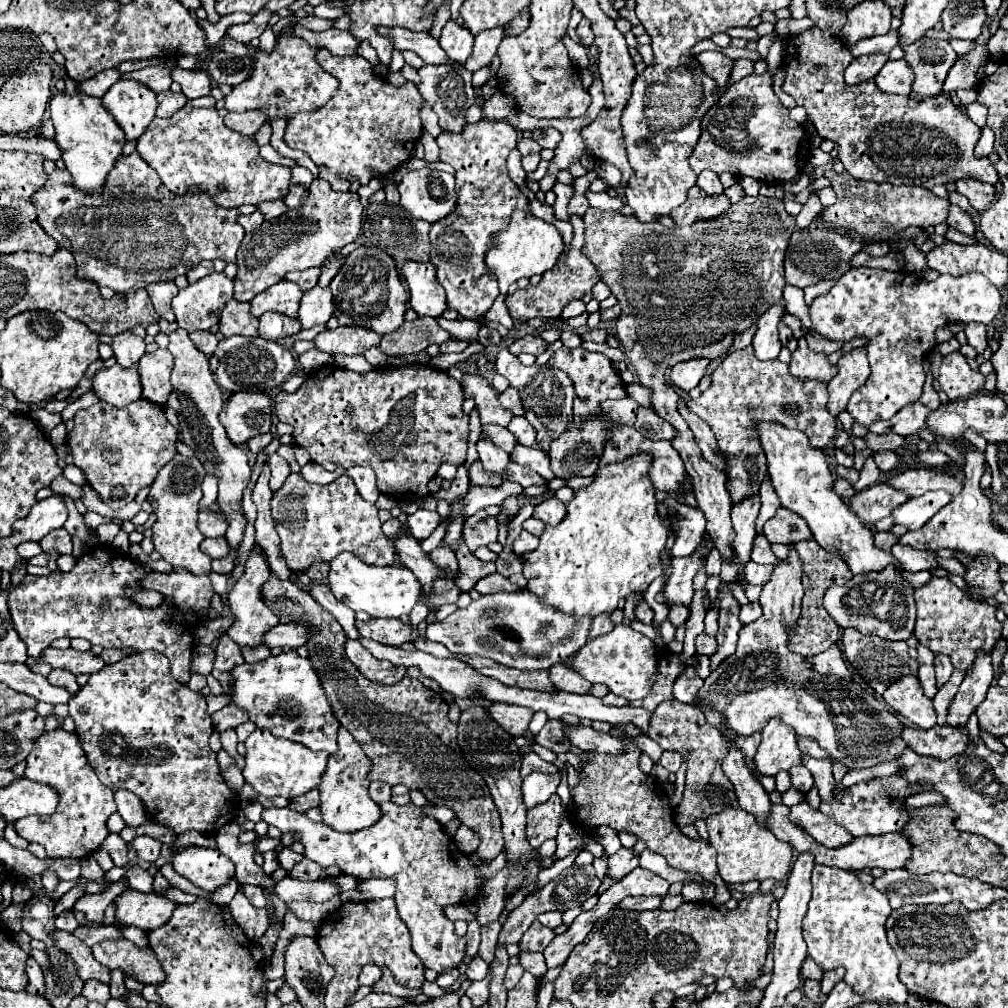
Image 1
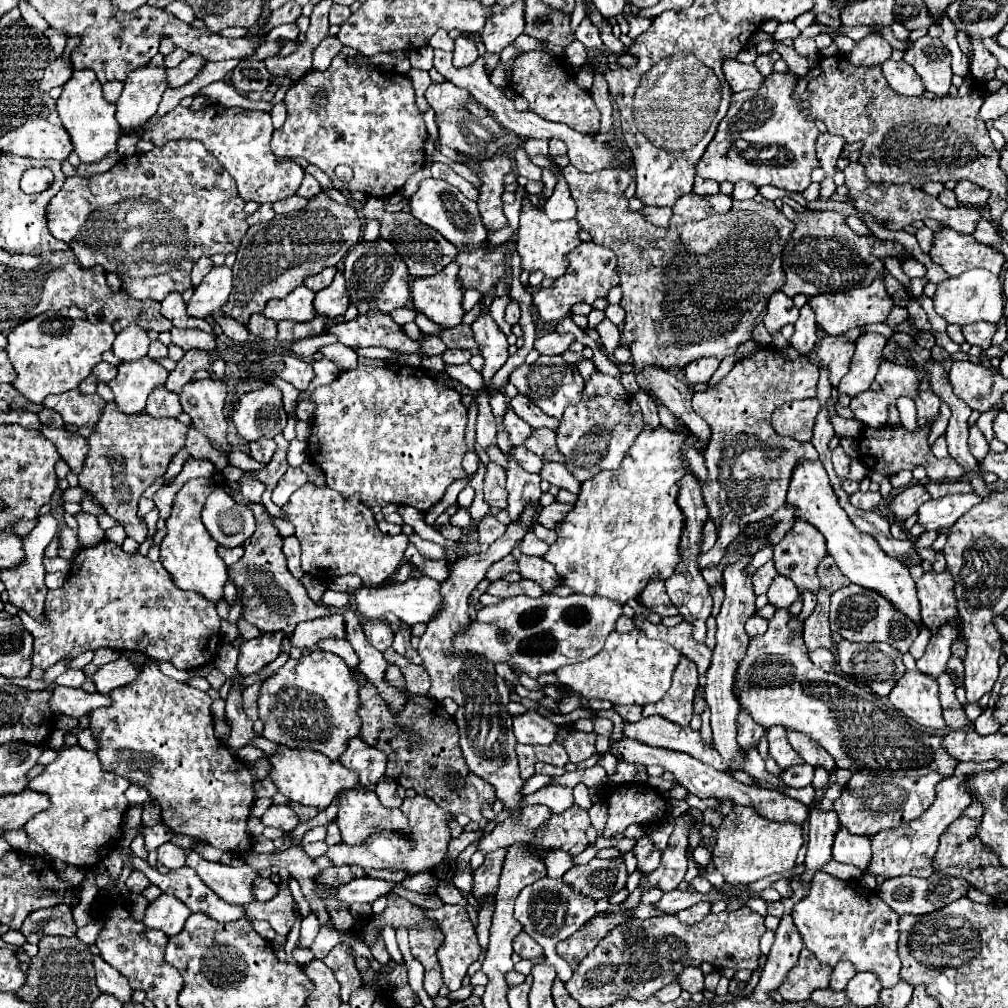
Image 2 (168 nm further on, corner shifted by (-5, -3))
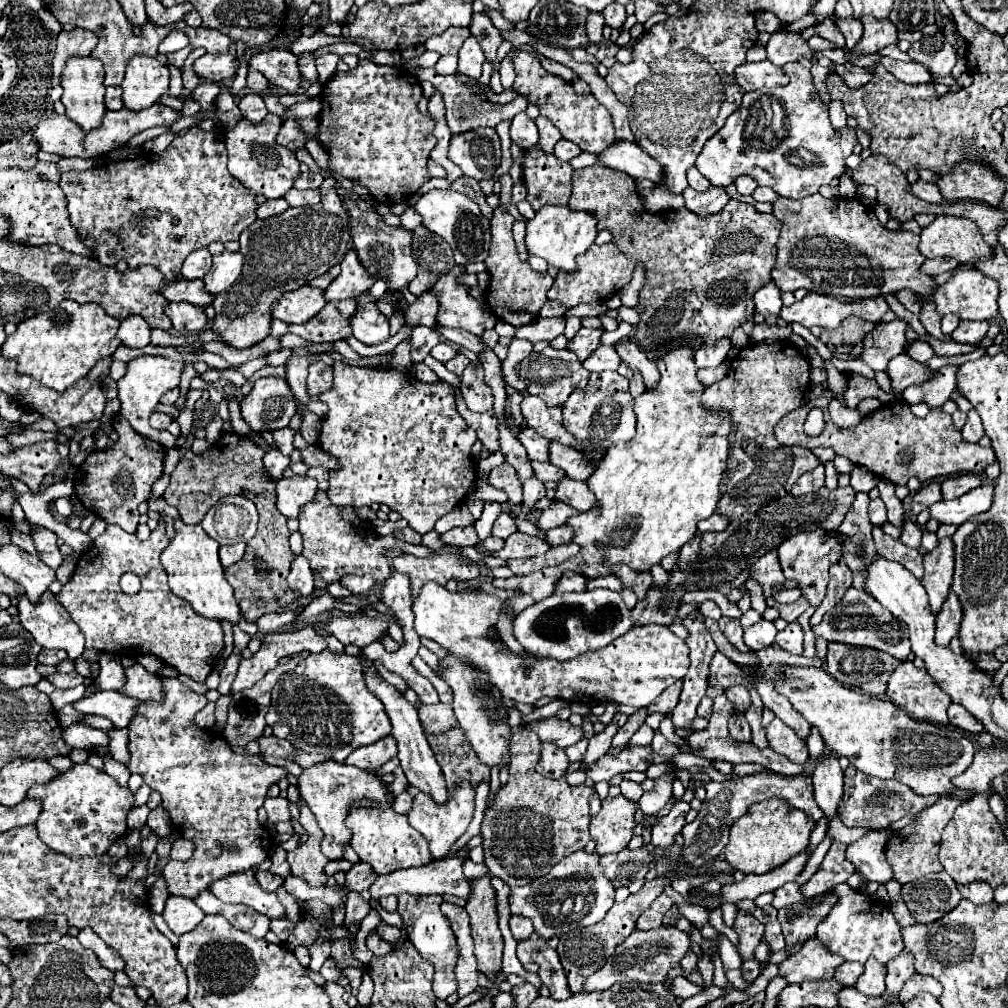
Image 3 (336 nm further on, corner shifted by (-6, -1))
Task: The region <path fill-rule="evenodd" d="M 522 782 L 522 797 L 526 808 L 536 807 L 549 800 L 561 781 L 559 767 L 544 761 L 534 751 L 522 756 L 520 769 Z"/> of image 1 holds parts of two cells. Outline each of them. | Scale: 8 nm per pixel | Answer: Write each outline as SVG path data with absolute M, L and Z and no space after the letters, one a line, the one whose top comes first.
M531 750L522 756L520 769L521 778L525 778L533 772L553 774L559 772L559 767L553 763L544 761L539 755L537 755L537 753Z
M533 772L524 778L522 782L522 797L526 808L536 807L549 800L561 781L561 773L539 773Z

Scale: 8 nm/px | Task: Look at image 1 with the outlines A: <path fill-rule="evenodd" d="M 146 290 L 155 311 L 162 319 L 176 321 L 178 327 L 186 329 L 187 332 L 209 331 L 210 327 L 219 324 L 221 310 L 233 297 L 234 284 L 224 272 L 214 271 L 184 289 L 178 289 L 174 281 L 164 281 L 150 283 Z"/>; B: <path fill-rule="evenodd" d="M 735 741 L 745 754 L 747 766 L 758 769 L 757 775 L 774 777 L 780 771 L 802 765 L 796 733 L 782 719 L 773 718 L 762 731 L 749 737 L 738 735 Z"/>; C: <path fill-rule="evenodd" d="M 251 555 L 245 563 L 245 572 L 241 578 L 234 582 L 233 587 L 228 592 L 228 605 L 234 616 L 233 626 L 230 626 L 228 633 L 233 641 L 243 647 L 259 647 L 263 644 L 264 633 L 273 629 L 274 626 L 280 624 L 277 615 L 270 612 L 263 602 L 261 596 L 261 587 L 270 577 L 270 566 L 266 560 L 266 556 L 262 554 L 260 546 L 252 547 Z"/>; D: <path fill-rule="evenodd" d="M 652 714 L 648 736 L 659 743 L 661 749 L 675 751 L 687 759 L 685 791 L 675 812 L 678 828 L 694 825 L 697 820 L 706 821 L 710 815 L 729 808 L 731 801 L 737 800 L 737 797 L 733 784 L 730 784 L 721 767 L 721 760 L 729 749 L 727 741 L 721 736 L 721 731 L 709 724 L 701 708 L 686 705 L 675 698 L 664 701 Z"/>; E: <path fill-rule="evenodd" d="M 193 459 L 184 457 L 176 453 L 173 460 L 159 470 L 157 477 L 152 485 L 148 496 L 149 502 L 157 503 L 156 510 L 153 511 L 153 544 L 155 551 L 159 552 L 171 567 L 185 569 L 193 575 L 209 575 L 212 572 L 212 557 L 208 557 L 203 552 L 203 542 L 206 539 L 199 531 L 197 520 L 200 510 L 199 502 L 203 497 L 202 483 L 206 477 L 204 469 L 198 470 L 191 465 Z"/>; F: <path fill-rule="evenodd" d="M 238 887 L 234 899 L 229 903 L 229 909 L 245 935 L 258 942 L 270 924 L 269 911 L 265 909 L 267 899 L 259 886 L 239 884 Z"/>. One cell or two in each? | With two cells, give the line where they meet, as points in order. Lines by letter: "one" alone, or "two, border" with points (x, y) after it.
A: two, border (180, 289), (171, 300), (171, 307), (176, 320)
B: two, border (760, 732), (761, 737), (753, 755), (754, 766)
C: one
D: one
E: one
F: two, border (244, 885), (242, 887), (244, 896), (253, 905), (264, 908)

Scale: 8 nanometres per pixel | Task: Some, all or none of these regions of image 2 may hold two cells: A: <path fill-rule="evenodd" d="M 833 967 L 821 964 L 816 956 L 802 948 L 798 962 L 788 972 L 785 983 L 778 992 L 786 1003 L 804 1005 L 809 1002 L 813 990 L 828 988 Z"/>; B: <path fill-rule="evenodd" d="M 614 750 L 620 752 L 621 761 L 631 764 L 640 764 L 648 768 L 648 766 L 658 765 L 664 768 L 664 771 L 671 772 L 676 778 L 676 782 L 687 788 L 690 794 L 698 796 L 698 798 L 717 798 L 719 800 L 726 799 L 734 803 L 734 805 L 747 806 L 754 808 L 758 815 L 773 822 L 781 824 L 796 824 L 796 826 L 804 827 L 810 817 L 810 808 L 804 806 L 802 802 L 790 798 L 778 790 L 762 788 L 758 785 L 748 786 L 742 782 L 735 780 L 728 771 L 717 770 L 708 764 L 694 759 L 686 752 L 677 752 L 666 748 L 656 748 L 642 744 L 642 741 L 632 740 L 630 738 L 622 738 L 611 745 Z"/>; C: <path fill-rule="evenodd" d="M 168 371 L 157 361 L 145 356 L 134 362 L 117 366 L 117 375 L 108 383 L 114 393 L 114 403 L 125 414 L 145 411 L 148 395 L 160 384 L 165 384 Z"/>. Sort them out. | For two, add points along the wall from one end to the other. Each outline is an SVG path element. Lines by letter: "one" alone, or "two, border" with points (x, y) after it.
A: one
B: one
C: one

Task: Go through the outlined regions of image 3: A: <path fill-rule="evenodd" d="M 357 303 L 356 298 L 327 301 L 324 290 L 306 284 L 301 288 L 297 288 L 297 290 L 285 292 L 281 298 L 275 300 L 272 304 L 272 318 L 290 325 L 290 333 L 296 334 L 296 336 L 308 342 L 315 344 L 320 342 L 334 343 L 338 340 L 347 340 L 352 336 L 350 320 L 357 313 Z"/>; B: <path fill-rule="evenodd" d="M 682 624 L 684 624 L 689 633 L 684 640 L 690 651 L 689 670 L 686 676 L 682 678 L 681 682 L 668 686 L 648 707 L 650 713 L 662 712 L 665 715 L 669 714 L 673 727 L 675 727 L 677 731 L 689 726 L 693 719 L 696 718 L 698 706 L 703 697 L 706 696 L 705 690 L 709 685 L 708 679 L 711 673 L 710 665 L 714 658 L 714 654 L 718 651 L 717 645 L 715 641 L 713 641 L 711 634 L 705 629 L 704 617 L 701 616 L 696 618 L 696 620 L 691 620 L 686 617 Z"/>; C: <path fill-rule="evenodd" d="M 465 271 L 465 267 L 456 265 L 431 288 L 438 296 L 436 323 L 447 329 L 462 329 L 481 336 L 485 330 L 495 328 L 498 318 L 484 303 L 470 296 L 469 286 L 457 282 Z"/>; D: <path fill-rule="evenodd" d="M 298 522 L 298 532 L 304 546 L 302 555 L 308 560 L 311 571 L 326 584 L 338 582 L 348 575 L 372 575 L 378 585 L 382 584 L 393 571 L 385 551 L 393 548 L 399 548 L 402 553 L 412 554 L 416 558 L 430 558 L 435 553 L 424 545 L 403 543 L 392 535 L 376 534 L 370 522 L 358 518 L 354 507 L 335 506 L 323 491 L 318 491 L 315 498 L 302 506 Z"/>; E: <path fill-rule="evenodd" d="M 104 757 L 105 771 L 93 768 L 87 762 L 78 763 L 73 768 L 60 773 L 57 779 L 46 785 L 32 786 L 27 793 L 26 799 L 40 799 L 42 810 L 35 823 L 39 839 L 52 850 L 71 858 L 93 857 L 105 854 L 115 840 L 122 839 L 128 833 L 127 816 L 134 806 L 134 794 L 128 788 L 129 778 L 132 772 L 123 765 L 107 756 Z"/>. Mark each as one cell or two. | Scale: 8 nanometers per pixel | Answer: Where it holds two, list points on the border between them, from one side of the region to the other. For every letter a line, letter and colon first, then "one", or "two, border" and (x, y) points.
A: two, border (328, 301), (313, 317), (302, 323), (292, 323), (290, 325)
B: two, border (681, 682), (678, 701), (670, 714)
C: one
D: one
E: two, border (104, 771), (121, 787), (127, 787)

